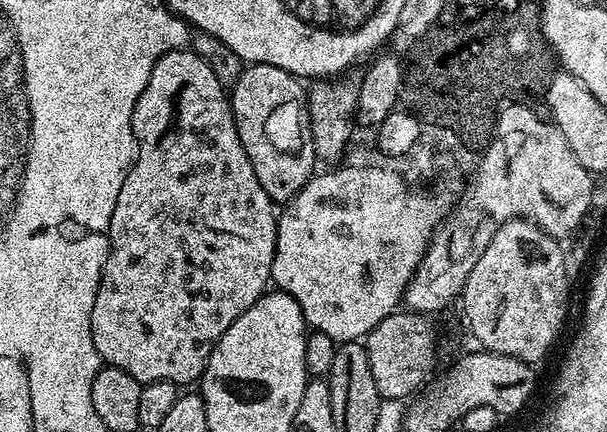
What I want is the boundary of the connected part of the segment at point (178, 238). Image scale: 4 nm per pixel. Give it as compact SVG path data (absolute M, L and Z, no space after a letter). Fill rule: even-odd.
M193 49L169 51L164 53L164 57L160 57L160 61L154 63L152 77L148 77L148 85L136 101L136 109L132 113L130 124L136 148L134 164L124 177L124 185L120 185L116 209L112 209L110 252L102 270L102 280L96 293L96 305L92 305L90 318L92 341L103 364L124 369L124 373L132 373L132 377L136 377L138 383L145 385L156 381L168 381L179 385L197 384L201 380L212 349L218 344L220 337L224 337L228 325L232 325L232 321L236 321L240 313L244 313L261 295L265 295L271 286L274 250L278 240L276 204L268 197L268 193L264 193L264 185L256 181L256 169L252 169L252 161L248 161L248 153L244 153L240 133L234 124L227 88Z

